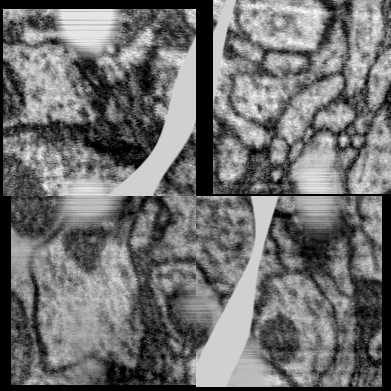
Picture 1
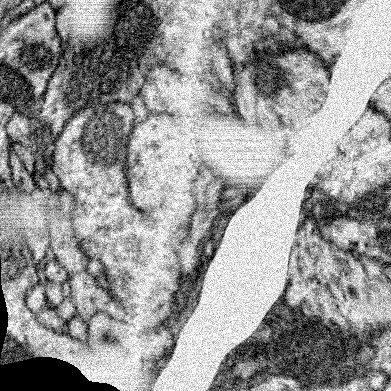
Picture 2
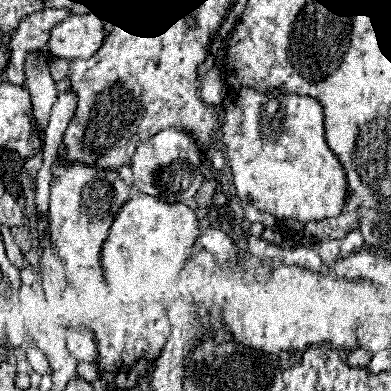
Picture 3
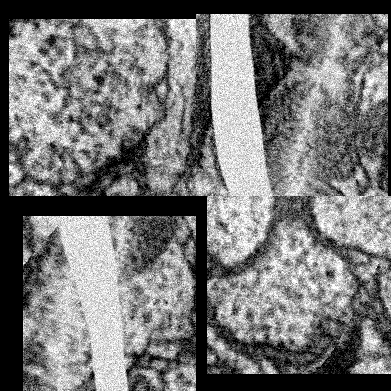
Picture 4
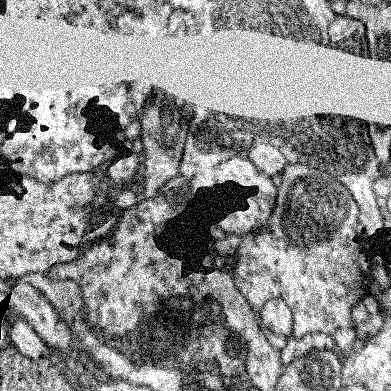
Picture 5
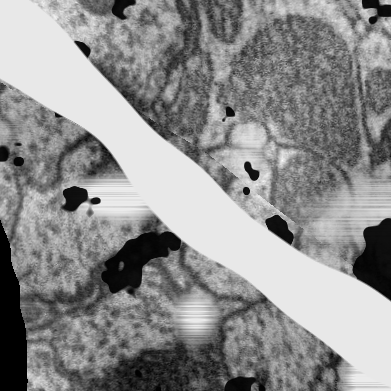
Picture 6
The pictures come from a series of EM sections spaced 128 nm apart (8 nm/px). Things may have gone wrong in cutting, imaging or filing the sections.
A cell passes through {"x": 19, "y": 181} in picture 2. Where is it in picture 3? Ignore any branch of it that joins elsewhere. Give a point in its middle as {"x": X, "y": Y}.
{"x": 14, "y": 257}

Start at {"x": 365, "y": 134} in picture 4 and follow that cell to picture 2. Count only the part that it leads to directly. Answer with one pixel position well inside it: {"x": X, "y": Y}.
{"x": 29, "y": 45}

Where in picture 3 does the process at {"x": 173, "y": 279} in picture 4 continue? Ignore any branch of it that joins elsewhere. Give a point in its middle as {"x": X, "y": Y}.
{"x": 82, "y": 200}

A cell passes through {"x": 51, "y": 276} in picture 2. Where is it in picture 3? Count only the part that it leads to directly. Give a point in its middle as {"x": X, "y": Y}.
{"x": 36, "y": 360}

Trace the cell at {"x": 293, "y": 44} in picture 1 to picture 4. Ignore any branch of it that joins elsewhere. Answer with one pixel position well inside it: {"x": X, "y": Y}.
{"x": 372, "y": 208}

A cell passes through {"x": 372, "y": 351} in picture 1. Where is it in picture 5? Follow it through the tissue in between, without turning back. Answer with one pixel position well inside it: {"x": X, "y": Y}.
{"x": 384, "y": 187}

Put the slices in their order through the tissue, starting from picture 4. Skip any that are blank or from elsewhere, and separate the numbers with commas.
4, 5, 6, 2, 3, 1

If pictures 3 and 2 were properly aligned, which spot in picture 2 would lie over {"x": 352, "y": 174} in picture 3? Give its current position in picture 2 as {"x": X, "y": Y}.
{"x": 385, "y": 142}

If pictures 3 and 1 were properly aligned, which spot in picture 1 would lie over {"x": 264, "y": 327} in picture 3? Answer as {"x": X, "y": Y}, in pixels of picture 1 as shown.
{"x": 81, "y": 103}

